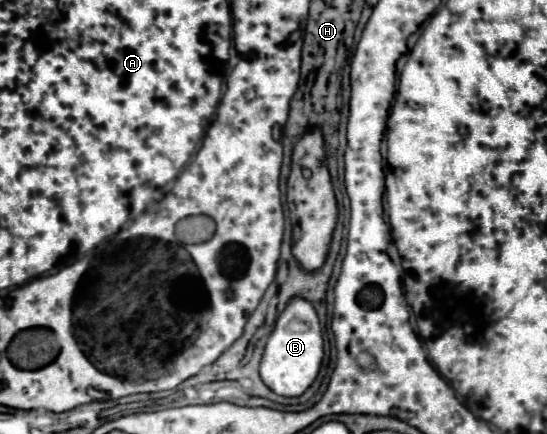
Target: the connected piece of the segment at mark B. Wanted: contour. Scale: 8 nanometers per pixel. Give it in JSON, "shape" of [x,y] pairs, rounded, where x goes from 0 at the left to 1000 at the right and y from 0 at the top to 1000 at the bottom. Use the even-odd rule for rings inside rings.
{"shape":[[[536,682],[521,714],[510,724],[503,756],[488,783],[477,825],[477,876],[514,912],[550,912],[580,871],[590,829],[590,774],[587,747],[572,700],[554,682]]]}

